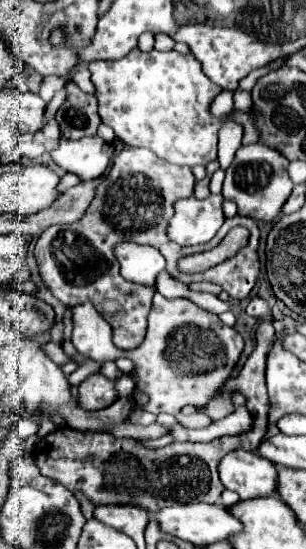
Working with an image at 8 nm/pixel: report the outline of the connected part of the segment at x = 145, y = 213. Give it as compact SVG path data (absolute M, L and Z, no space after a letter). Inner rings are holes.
M123 147L119 153L113 155L111 169L97 185L89 211L85 211L85 215L77 223L69 223L65 227L61 225L47 227L37 239L35 257L43 283L67 307L93 301L97 311L103 313L103 317L111 323L113 343L119 349L135 349L141 345L147 329L147 313L151 303L147 295L147 287L139 287L137 283L125 281L121 277L119 263L113 253L113 247L119 241L133 241L159 249L161 255L167 259L167 271L183 283L195 283L195 281L217 283L233 299L245 299L255 285L255 279L259 275L259 261L257 261L259 227L255 221L247 217L231 217L227 219L227 223L223 223L215 239L203 247L181 247L169 239L167 227L169 227L169 219L173 217L173 203L177 203L177 199L191 197L193 187L195 187L195 177L189 167L173 165L165 159L159 159L149 149ZM237 225L249 231L249 243L241 251L237 251L237 255L225 259L223 263L203 273L183 273L177 267L177 261L181 257L217 247L225 239L227 231L231 231Z

